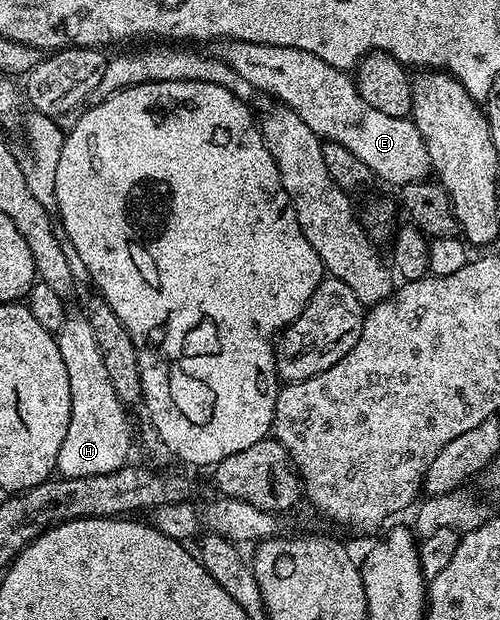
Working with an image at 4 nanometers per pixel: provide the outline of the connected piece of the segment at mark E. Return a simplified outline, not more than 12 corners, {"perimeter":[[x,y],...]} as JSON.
{"perimeter":[[214,40],[258,93],[400,186],[430,175],[404,116],[307,50]]}

